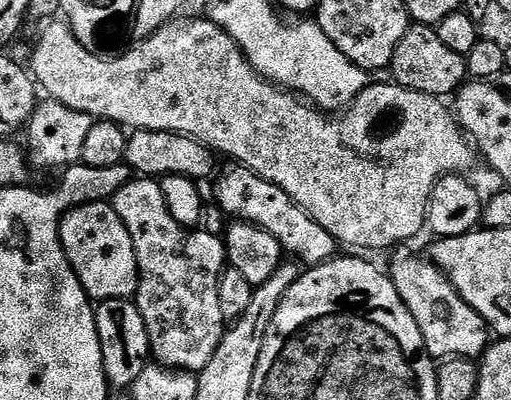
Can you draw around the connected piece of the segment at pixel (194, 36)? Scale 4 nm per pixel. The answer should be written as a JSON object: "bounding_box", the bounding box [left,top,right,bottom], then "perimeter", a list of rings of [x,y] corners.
{"bounding_box":[32,16,475,251],"perimeter":[[[201,16],[202,18],[184,17],[169,21],[162,29],[155,30],[151,36],[145,38],[144,41],[137,42],[136,45],[124,50],[120,55],[102,55],[87,51],[87,47],[83,47],[83,43],[79,43],[79,39],[73,34],[68,24],[46,24],[42,28],[46,29],[42,31],[41,38],[38,39],[37,46],[33,49],[32,76],[44,92],[45,89],[49,92],[46,94],[52,100],[63,103],[75,111],[83,111],[94,119],[113,121],[116,125],[129,131],[146,129],[147,131],[184,133],[195,138],[200,145],[206,145],[207,148],[216,151],[220,156],[222,153],[223,156],[229,157],[225,159],[232,159],[234,162],[246,165],[253,173],[258,173],[263,179],[275,183],[275,187],[283,187],[283,191],[287,191],[287,195],[291,195],[293,202],[299,207],[303,207],[303,211],[307,211],[307,215],[311,215],[311,219],[315,219],[315,223],[319,223],[319,227],[327,227],[327,231],[331,231],[331,235],[337,242],[342,246],[350,245],[353,248],[350,250],[353,251],[389,249],[392,245],[401,245],[404,241],[411,240],[420,229],[426,228],[425,216],[431,199],[431,191],[439,178],[445,176],[446,173],[464,174],[469,171],[465,169],[472,167],[473,157],[475,158],[474,146],[465,130],[461,128],[454,110],[450,106],[448,109],[445,106],[448,104],[442,98],[423,95],[419,91],[405,89],[396,83],[388,83],[389,85],[370,83],[348,107],[330,115],[328,112],[314,107],[298,94],[274,85],[265,77],[260,77],[243,55],[241,48],[235,43],[235,39],[231,39],[231,35],[227,35],[227,31],[223,31],[214,21],[210,21],[204,16]]]}

